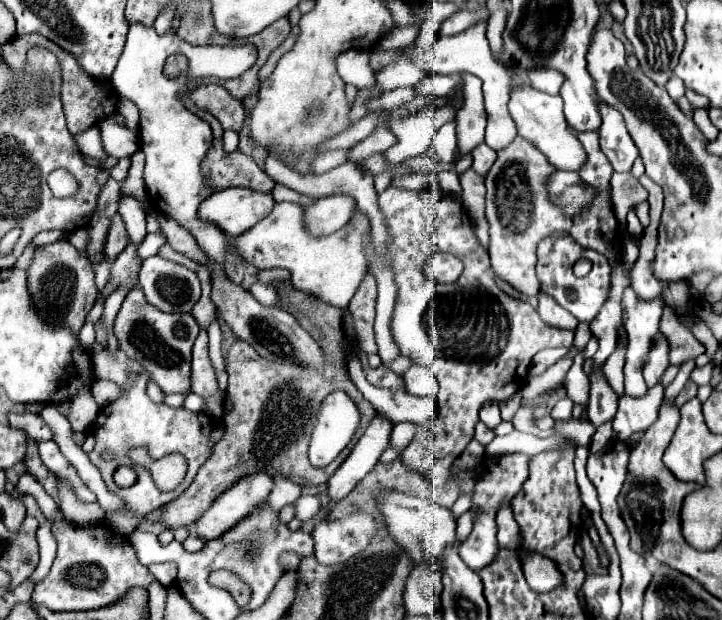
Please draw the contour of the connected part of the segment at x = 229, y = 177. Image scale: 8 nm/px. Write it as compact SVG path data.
M197 108L195 114L211 124L213 138L215 138L203 162L203 172L211 180L213 188L225 190L231 186L243 186L257 192L271 192L275 182L255 164L251 156L241 154L239 150L235 152L223 150L223 128L219 120L201 108Z

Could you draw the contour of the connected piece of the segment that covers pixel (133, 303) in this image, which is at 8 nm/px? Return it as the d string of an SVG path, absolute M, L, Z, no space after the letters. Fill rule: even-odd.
M135 286L113 324L115 338L119 340L119 348L131 358L143 364L143 370L149 372L151 380L163 392L189 392L189 374L191 374L191 348L199 334L199 324L191 314L167 314L159 308L151 306L145 300L145 294L139 286Z

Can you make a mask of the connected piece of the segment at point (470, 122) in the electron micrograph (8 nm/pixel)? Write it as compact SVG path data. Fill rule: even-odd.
M461 74L463 78L463 96L465 104L457 112L455 124L457 124L457 154L453 164L469 154L475 146L483 144L485 136L485 110L481 108L481 88L479 78L473 74Z

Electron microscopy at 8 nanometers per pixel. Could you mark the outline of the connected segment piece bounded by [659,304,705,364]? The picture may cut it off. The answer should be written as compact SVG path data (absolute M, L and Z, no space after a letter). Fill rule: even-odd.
M665 304L659 332L669 340L669 364L683 364L705 354L705 346L677 322L675 308Z

